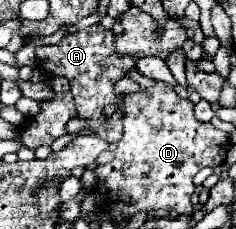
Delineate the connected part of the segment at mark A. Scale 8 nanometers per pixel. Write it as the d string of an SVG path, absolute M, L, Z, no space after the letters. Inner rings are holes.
M89 26L85 30L79 30L75 34L65 36L59 44L55 46L39 46L35 50L37 60L41 68L47 74L55 76L65 76L71 84L71 94L75 96L77 104L77 114L82 119L93 120L89 123L89 128L93 128L94 134L111 142L117 142L123 134L121 119L115 115L106 117L103 115L103 106L117 104L121 108L121 96L113 92L113 84L125 76L127 70L135 66L135 60L131 56L117 56L113 48L113 32L103 28L103 26Z

